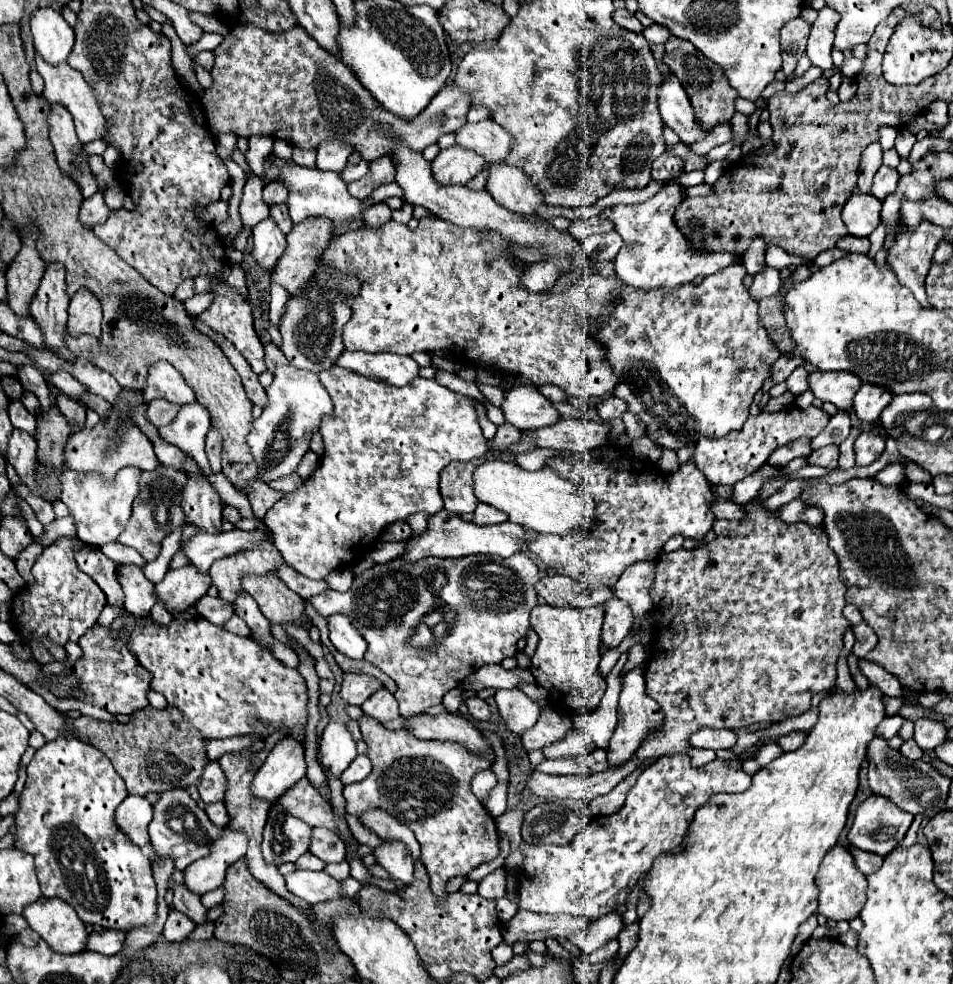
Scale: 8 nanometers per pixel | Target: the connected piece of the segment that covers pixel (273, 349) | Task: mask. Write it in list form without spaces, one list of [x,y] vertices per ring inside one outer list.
[[[266,342],[266,344],[264,344],[264,350],[266,350],[266,356],[264,356],[266,368],[268,368],[270,372],[274,372],[276,364],[286,364],[284,354],[278,350],[278,346],[276,346],[274,342]]]

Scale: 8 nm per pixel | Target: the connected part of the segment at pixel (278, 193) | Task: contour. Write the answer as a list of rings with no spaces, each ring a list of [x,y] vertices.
[[[270,182],[264,186],[264,202],[266,204],[282,204],[288,198],[288,188],[280,182]]]

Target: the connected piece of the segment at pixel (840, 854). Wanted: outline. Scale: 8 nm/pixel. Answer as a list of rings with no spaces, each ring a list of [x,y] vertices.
[[[836,844],[824,858],[822,868],[816,874],[818,890],[820,890],[820,904],[818,912],[824,914],[828,920],[852,920],[858,916],[862,902],[866,902],[866,876],[856,868],[854,856],[840,844]]]

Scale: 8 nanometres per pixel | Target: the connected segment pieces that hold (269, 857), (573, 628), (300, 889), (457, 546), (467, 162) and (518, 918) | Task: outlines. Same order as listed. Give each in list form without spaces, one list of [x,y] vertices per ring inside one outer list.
[[[274,804],[268,812],[268,822],[264,826],[262,854],[266,862],[282,864],[296,862],[310,848],[312,828],[300,818],[286,812],[280,804]]]
[[[536,606],[532,610],[532,628],[540,642],[536,654],[532,656],[530,672],[536,684],[548,690],[554,702],[554,690],[560,695],[560,703],[568,710],[594,712],[604,696],[606,680],[600,676],[600,628],[602,628],[602,606],[590,608],[556,608],[556,606]]]
[[[296,870],[286,876],[286,888],[298,898],[318,904],[324,900],[334,900],[340,896],[340,882],[326,872]]]
[[[442,510],[434,514],[434,518],[428,520],[428,530],[422,536],[414,536],[408,540],[408,548],[402,554],[406,560],[420,560],[428,556],[440,556],[440,558],[462,558],[470,554],[490,554],[498,558],[510,558],[514,554],[520,554],[526,546],[526,528],[514,522],[494,524],[494,526],[476,526],[472,522],[462,520],[458,514]]]
[[[458,144],[452,148],[440,150],[440,154],[432,160],[434,178],[438,178],[438,182],[442,184],[466,184],[484,166],[486,166],[484,156]]]
[[[518,910],[518,914],[508,922],[504,930],[504,942],[516,944],[516,942],[534,942],[534,940],[546,940],[546,938],[568,938],[572,932],[586,930],[590,924],[588,918],[570,918],[566,914],[562,916],[550,916],[550,914],[536,914],[536,912],[524,912]]]

